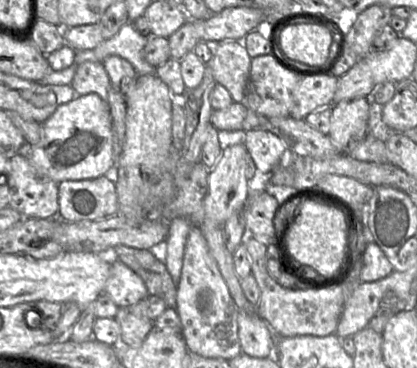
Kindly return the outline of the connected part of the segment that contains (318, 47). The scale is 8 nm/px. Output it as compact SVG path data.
M316 24L290 25L280 34L280 45L290 60L315 67L328 63L332 42L332 33Z

